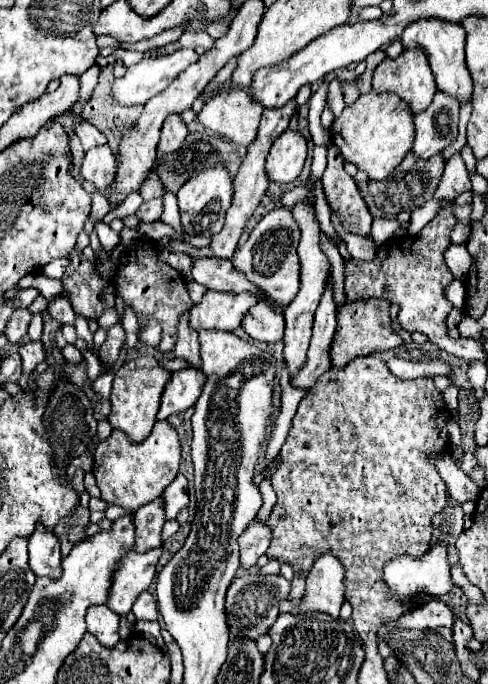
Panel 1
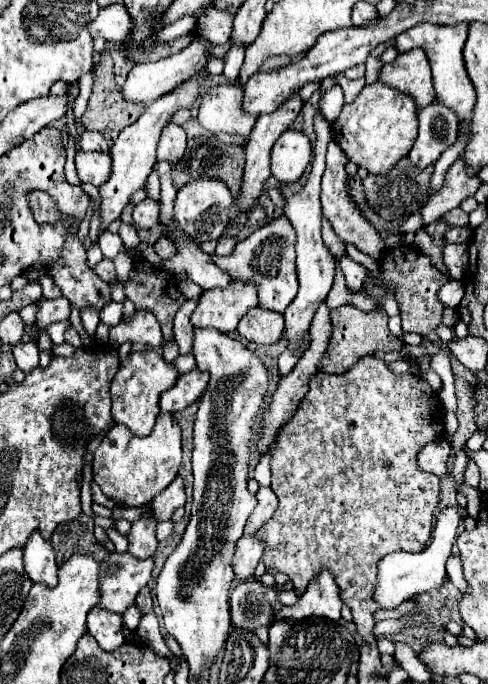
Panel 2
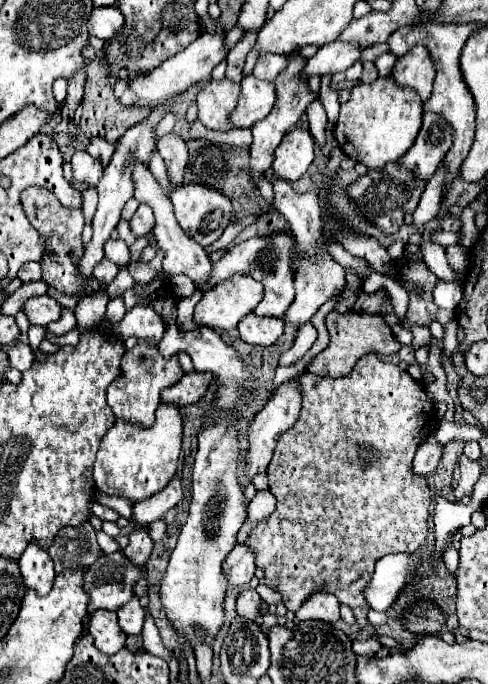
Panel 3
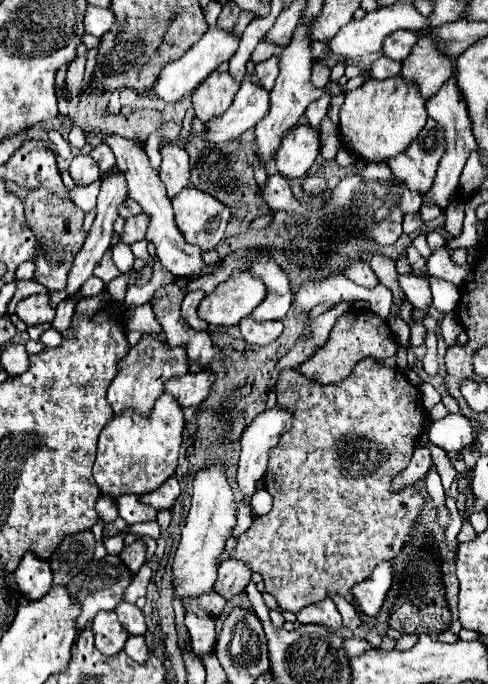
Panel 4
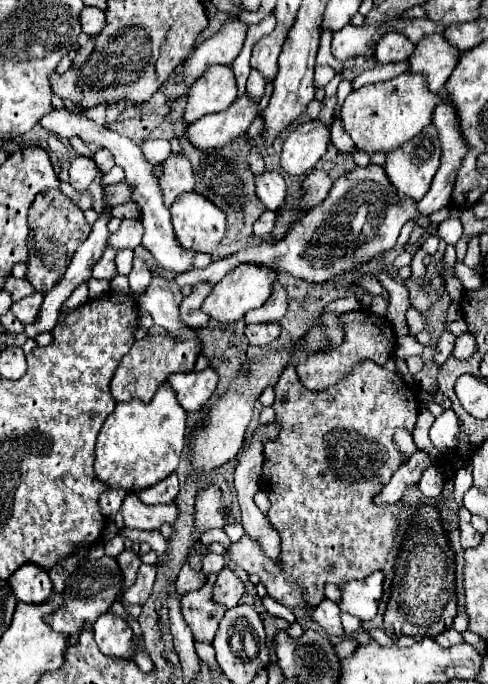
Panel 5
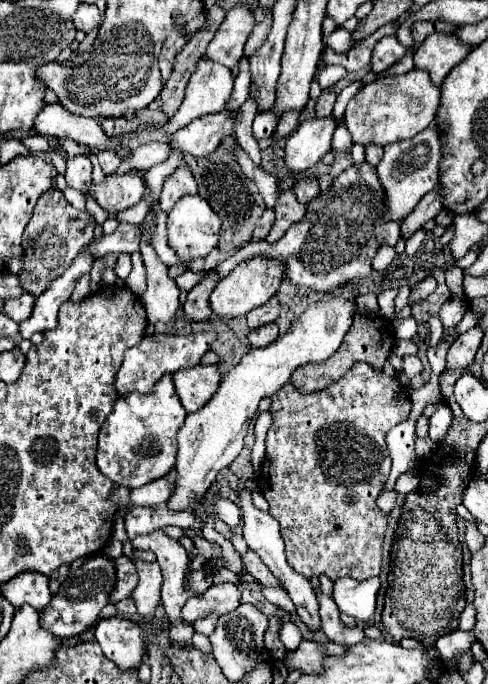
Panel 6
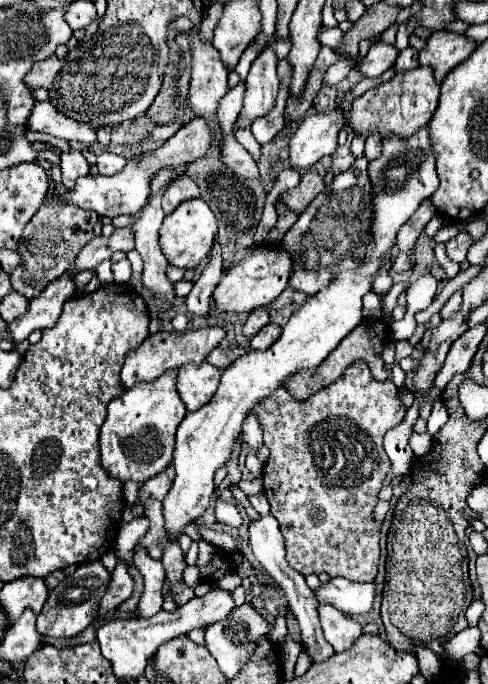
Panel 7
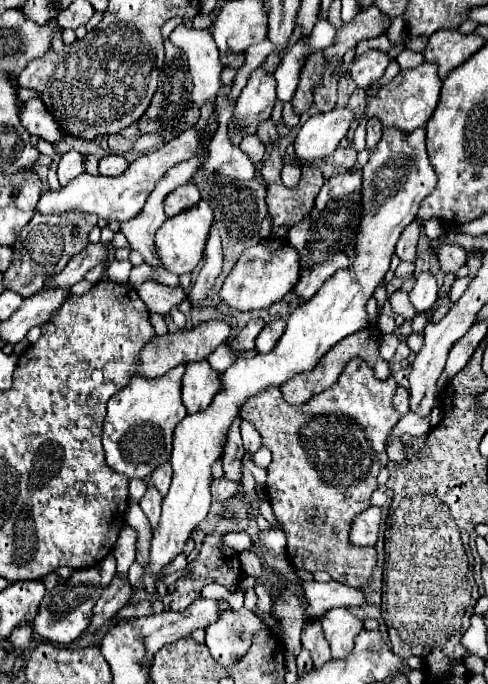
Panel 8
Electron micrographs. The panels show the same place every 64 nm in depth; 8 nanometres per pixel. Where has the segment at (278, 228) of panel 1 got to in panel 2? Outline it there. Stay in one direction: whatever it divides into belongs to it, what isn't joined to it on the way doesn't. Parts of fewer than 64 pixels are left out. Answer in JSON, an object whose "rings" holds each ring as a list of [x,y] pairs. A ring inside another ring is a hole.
{"rings":[[[282,214],[282,216],[272,216],[262,228],[254,230],[244,242],[238,242],[230,256],[220,258],[220,256],[213,254],[211,257],[230,276],[252,282],[258,290],[258,298],[260,298],[262,308],[268,308],[268,310],[282,314],[298,292],[294,244],[296,244],[296,230],[292,228],[290,220]]]}

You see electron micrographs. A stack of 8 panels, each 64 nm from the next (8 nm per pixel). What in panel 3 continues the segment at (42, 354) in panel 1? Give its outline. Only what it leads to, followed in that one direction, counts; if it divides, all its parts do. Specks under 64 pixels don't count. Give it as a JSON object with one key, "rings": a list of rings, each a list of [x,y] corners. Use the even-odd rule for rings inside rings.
{"rings":[[[14,342],[14,346],[8,350],[8,358],[10,358],[10,364],[12,368],[18,368],[20,372],[32,368],[34,364],[34,352],[28,344],[22,344],[22,342]]]}

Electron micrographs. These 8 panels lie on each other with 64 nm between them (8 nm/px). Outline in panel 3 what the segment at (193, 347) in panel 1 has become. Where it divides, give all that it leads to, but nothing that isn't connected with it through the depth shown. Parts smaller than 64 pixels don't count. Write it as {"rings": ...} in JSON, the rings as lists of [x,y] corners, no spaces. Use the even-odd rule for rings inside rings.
{"rings":[[[196,290],[192,296],[188,298],[182,298],[178,302],[178,310],[176,310],[176,326],[182,330],[182,332],[188,332],[192,328],[196,328],[194,320],[192,320],[192,312],[194,312],[194,306],[200,302],[202,298],[202,292]]]}

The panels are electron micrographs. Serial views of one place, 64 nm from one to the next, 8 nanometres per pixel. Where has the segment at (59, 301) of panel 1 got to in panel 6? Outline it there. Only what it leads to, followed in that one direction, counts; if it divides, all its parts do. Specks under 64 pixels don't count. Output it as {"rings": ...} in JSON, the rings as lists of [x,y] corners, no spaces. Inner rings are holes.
{"rings":[[[28,292],[22,294],[20,298],[10,298],[10,300],[6,300],[4,314],[8,314],[16,322],[28,320],[28,316],[32,316],[32,304],[34,302],[36,302],[36,298],[28,296]]]}

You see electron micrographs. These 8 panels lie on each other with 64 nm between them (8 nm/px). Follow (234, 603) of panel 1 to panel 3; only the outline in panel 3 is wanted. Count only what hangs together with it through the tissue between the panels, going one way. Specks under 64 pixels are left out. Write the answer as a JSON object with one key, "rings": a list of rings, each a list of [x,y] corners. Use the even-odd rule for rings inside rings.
{"rings":[[[248,588],[238,594],[236,598],[236,614],[244,620],[252,620],[256,624],[262,624],[262,610],[260,610],[262,598],[256,590]]]}

